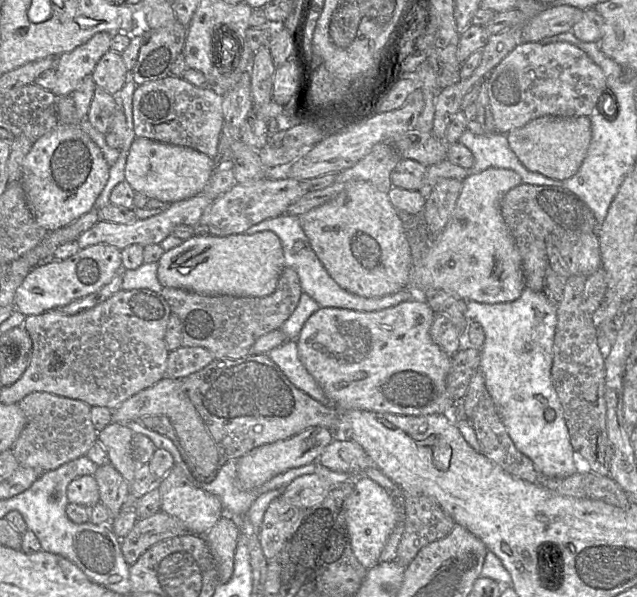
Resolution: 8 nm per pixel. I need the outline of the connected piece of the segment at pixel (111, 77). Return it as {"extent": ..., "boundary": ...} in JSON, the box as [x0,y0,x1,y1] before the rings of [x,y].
{"extent":[92,50,127,95],"boundary":[[[109,50],[101,57],[92,72],[94,84],[111,95],[116,95],[127,82],[127,70],[122,55]]]}

